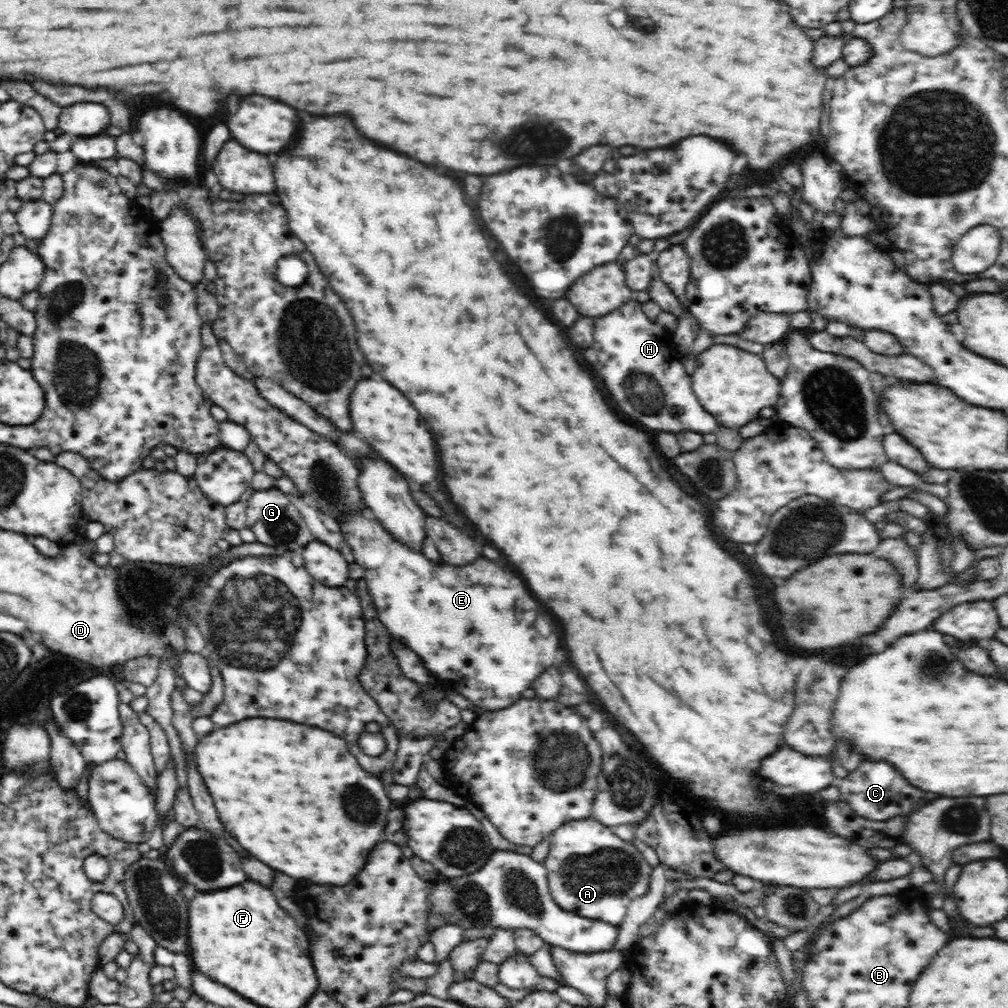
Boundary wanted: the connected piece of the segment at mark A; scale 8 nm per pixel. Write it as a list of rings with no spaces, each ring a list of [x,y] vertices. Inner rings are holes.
[[[579,819],[562,825],[550,835],[550,850],[542,862],[547,870],[547,882],[552,898],[568,912],[619,927],[626,918],[627,905],[633,897],[644,896],[650,890],[651,866],[632,842],[620,840],[611,827],[596,819]]]

